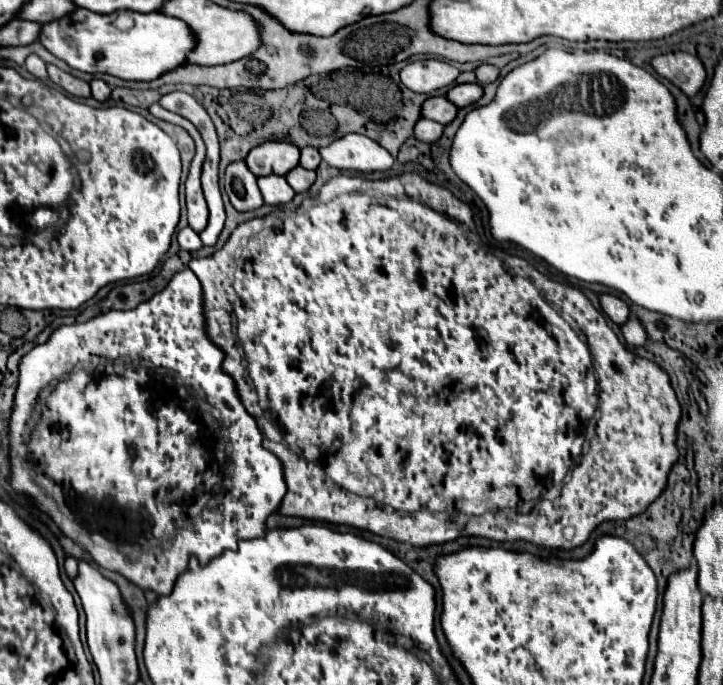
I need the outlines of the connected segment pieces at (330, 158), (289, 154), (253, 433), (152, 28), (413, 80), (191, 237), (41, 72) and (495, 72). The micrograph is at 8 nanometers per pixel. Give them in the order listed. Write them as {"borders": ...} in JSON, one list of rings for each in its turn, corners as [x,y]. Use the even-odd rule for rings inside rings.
{"borders":[[[[347,134],[325,148],[319,148],[323,162],[339,170],[387,172],[393,166],[391,154],[375,140],[361,134]]],[[[265,142],[249,152],[247,168],[259,176],[285,176],[299,164],[299,148],[289,142]]],[[[187,268],[177,272],[167,288],[139,304],[135,310],[111,310],[85,324],[59,326],[45,344],[35,346],[19,360],[19,382],[9,418],[13,490],[27,496],[37,510],[53,518],[59,530],[81,544],[97,566],[121,574],[143,592],[151,590],[159,596],[173,590],[177,576],[187,572],[191,556],[205,566],[225,550],[233,550],[241,540],[265,536],[267,518],[279,510],[281,500],[287,494],[281,460],[263,448],[263,434],[257,428],[255,418],[245,412],[233,378],[221,368],[225,352],[207,334],[201,294],[197,276]],[[173,374],[179,376],[179,380],[173,380]],[[51,380],[57,380],[57,384],[51,388],[49,396],[37,404],[39,390],[51,384]],[[203,408],[219,410],[219,418],[229,430],[233,470],[231,488],[227,492],[221,492],[219,486],[211,486],[205,480],[209,448],[205,446],[201,432],[205,420]],[[25,454],[27,460],[35,460],[37,464],[37,480],[31,474]],[[213,498],[217,500],[217,506],[209,506]],[[189,522],[193,522],[193,528],[187,530],[191,534],[185,534],[179,526],[187,526]]],[[[85,8],[75,10],[73,14],[43,24],[41,44],[65,60],[71,68],[89,72],[89,74],[111,74],[121,80],[131,82],[151,82],[159,76],[177,70],[187,64],[189,52],[197,46],[197,36],[179,18],[151,12],[151,14],[135,14],[135,24],[131,30],[121,32],[113,26],[117,14],[97,14]]],[[[419,60],[401,70],[401,82],[413,92],[433,92],[449,86],[459,76],[459,70],[443,60]]],[[[189,226],[183,228],[183,230],[179,230],[179,234],[177,234],[179,246],[181,246],[183,250],[189,250],[189,252],[195,252],[195,250],[197,250],[197,240],[201,240],[199,234],[193,232]]],[[[31,54],[27,60],[25,60],[25,66],[27,66],[27,70],[33,74],[33,76],[37,76],[37,78],[47,78],[47,70],[45,70],[45,62],[37,56],[37,54]]],[[[481,64],[481,66],[475,70],[475,76],[477,76],[477,82],[489,84],[489,82],[493,82],[493,80],[499,76],[499,68],[495,68],[495,66],[491,66],[491,64]]]]}

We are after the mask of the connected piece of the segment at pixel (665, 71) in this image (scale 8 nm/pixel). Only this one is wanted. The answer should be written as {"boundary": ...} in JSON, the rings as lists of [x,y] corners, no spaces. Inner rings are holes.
{"boundary":[[[671,52],[663,56],[655,56],[651,60],[651,66],[659,76],[673,82],[689,98],[693,98],[701,90],[707,78],[703,62],[687,52]]]}

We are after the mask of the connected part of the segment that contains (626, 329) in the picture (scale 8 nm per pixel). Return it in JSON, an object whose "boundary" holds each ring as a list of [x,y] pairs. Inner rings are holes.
{"boundary":[[[631,316],[631,320],[627,320],[627,324],[621,326],[621,332],[623,332],[623,338],[629,346],[637,348],[637,346],[643,346],[647,342],[647,332],[645,328],[641,326],[641,322],[637,320],[637,316]]]}

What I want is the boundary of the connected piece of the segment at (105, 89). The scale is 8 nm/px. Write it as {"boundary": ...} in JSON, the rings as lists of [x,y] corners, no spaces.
{"boundary":[[[93,80],[91,82],[91,90],[93,90],[93,98],[95,100],[107,100],[109,98],[109,94],[111,94],[111,88],[103,82],[103,80]]]}

